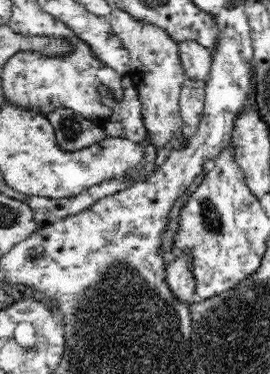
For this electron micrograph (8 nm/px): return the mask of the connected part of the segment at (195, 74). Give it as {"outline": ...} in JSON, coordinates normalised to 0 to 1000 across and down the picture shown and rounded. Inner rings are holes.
{"outline":[[[663,112],[674,179],[696,214],[763,214],[789,163],[789,139],[737,112]]]}

